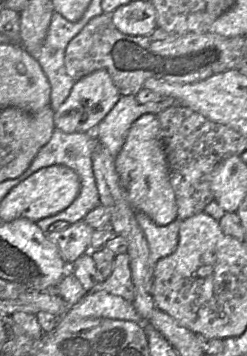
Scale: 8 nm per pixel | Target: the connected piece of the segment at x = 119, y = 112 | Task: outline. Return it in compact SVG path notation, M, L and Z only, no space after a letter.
M134 95L120 96L107 115L86 133L93 134L99 143L104 145L115 158L120 152L127 133L135 120L147 113L157 115L166 108L177 104L179 103L173 98L140 104Z

